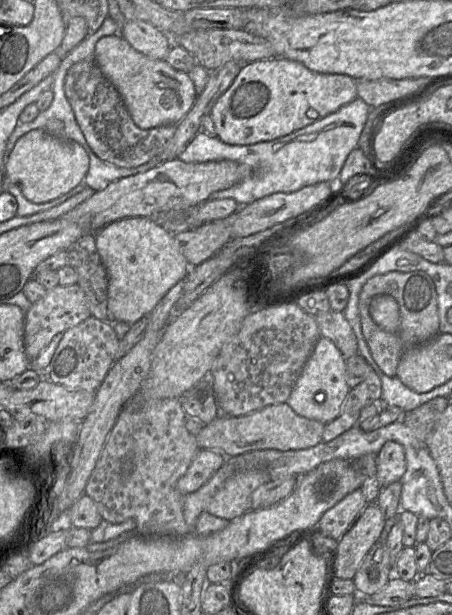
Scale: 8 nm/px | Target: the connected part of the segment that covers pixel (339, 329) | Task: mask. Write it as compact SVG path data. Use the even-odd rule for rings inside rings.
M329 310L314 318L321 337L331 340L342 353L345 361L358 354L357 337L343 312Z

